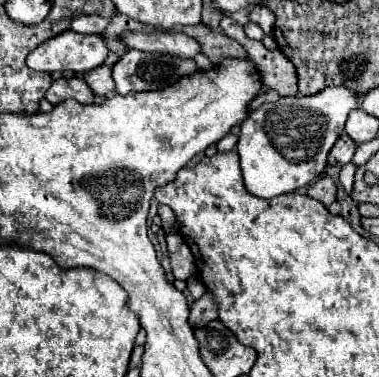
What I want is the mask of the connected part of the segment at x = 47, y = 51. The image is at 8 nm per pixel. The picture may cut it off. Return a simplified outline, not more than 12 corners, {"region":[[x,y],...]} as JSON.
{"region":[[72,30],[36,46],[40,72],[90,72],[108,50],[96,34]]}

